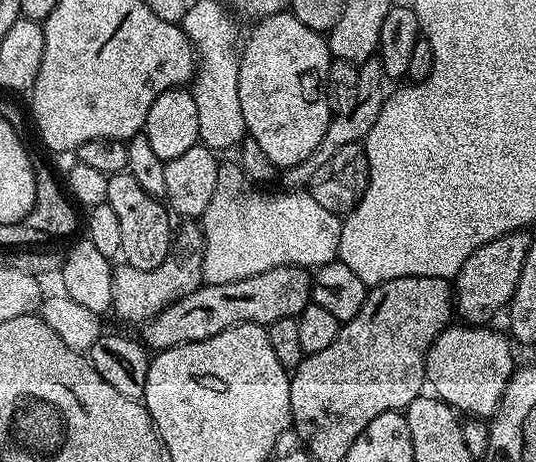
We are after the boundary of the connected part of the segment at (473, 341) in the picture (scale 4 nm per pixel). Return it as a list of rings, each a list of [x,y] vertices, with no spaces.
[[[454,323],[443,329],[426,353],[426,379],[429,388],[434,388],[431,389],[433,396],[439,397],[441,401],[448,403],[455,411],[467,418],[493,418],[502,403],[502,396],[516,368],[515,346],[511,338],[505,332],[502,333],[497,333],[494,327],[479,327],[469,323]]]

